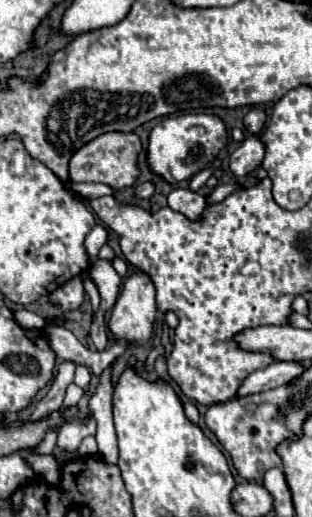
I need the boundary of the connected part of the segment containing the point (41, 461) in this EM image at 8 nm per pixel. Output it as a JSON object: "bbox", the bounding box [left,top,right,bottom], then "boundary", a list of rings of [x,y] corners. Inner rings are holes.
{"bbox":[19,447,59,485],"boundary":[[[27,447],[25,451],[19,451],[19,455],[33,467],[35,475],[43,477],[47,483],[57,485],[59,481],[59,463],[53,455],[39,455],[33,451],[33,447]]]}

